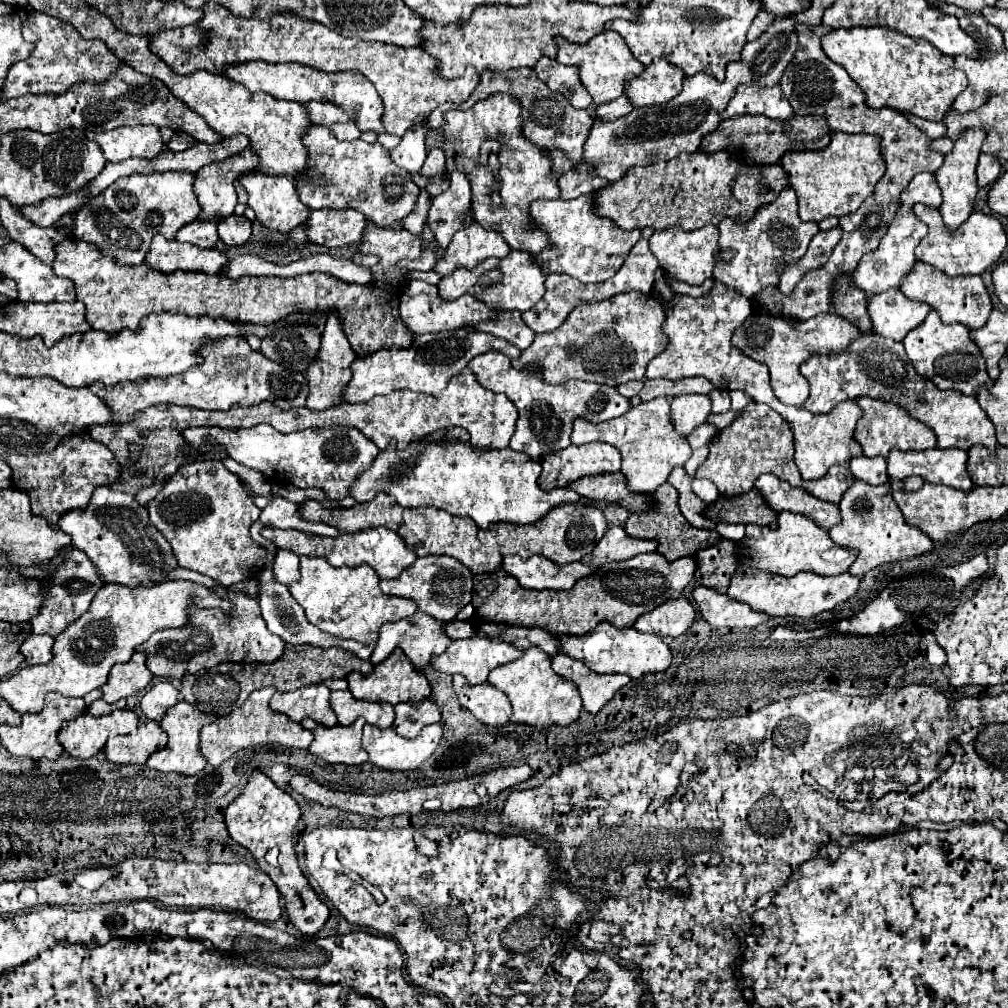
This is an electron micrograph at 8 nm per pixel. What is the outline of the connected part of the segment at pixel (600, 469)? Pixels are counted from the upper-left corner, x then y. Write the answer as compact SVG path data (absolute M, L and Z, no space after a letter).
M587 443L583 447L566 447L550 452L541 463L539 487L545 491L565 487L581 477L615 473L621 469L619 451L607 443Z

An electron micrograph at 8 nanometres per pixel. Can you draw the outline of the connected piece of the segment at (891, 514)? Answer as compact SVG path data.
M853 479L851 487L843 493L839 501L839 511L841 511L841 523L835 525L835 529L831 529L829 535L837 545L859 551L855 563L849 567L851 575L865 575L867 571L879 565L909 559L927 553L933 547L933 541L931 537L927 537L927 533L923 533L915 525L905 523L893 499L891 481L883 485L869 485L861 479Z

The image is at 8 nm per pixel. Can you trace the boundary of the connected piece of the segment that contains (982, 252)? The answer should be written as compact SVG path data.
M919 203L919 205L913 205L911 211L915 213L917 219L927 223L927 227L929 227L927 243L919 245L915 249L917 261L929 263L933 269L943 271L949 277L955 277L955 275L981 275L985 269L993 267L999 261L999 257L1001 257L1001 253L1003 253L1003 249L1007 245L1007 235L1005 235L1003 225L995 217L985 215L981 211L973 211L969 215L969 219L963 225L959 225L957 229L947 229L945 227L939 209L933 209L933 207L927 207L927 205Z

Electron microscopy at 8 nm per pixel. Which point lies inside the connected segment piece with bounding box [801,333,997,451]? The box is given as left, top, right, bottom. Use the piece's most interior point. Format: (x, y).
(875, 367)

